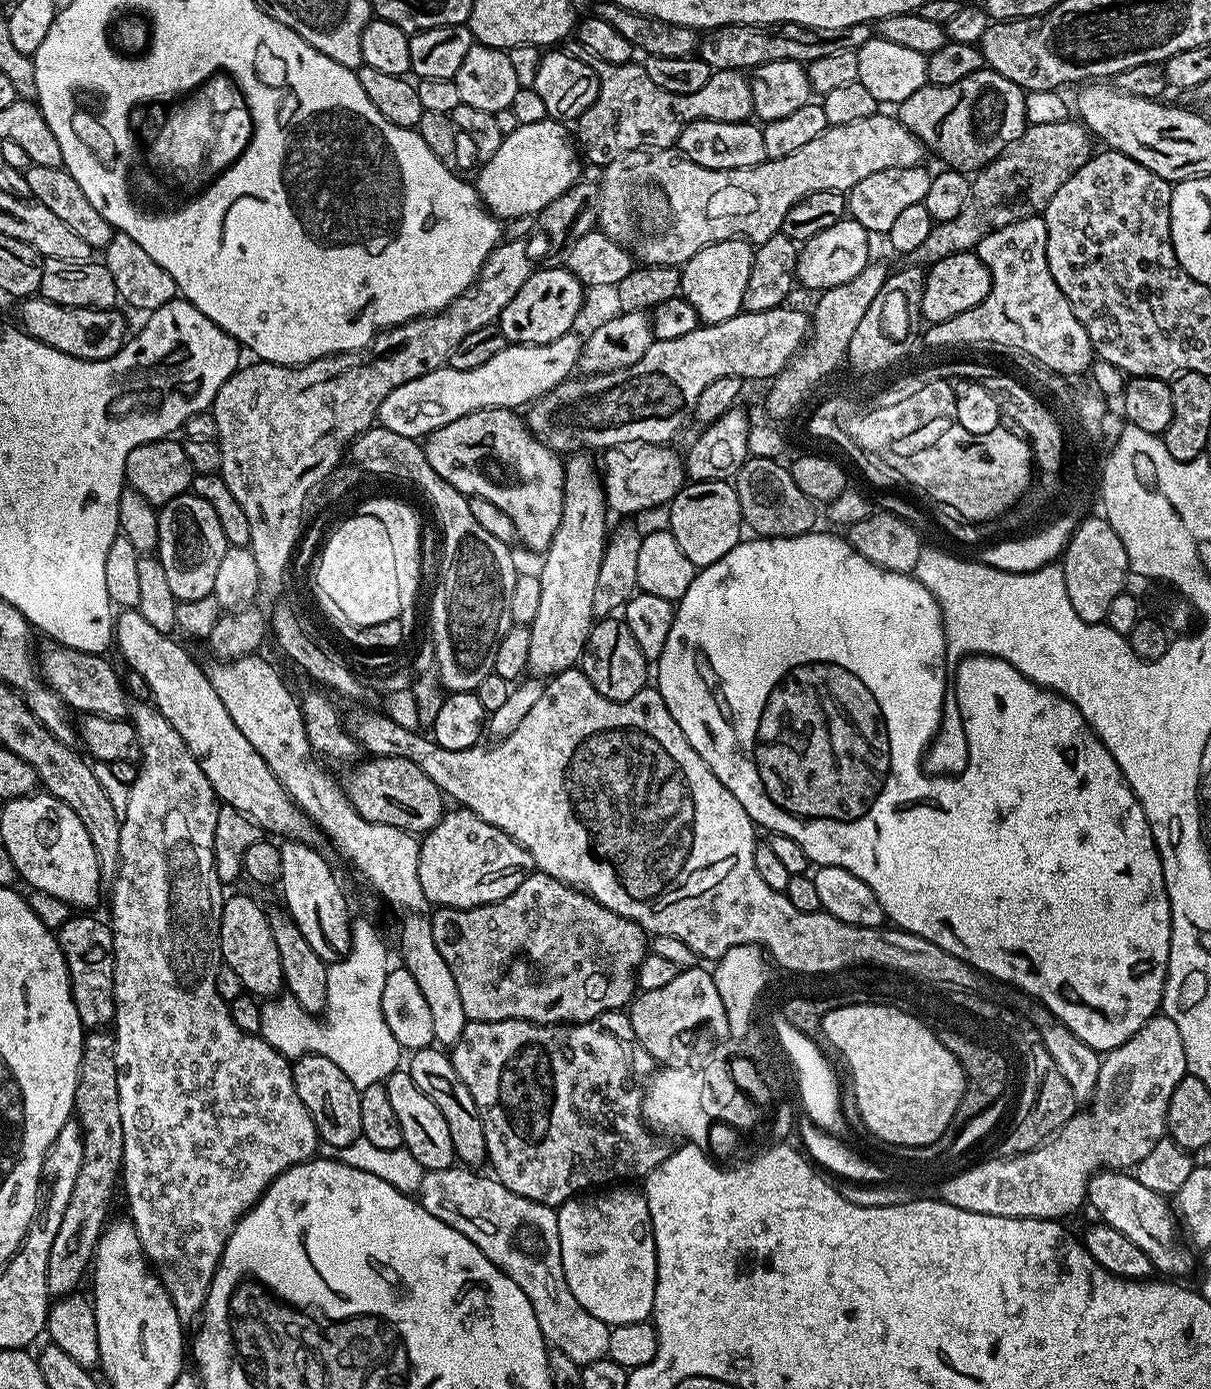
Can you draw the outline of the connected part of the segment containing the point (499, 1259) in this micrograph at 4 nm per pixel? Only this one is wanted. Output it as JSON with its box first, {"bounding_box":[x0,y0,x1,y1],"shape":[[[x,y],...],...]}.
{"bounding_box":[418,1166,610,1365],"shape":[[[453,1166],[446,1170],[425,1172],[418,1199],[434,1218],[454,1226],[458,1234],[466,1234],[494,1266],[503,1270],[530,1298],[538,1326],[545,1341],[552,1348],[560,1348],[566,1358],[578,1365],[586,1365],[607,1357],[610,1342],[609,1325],[580,1305],[570,1294],[570,1286],[562,1270],[562,1250],[558,1238],[557,1209],[530,1202],[506,1190],[502,1182],[491,1175],[479,1176],[479,1171],[467,1166]]]}

